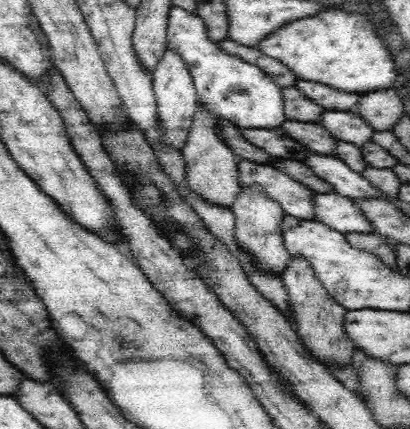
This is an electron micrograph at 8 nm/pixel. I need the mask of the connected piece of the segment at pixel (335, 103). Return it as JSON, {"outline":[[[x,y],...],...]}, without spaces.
{"outline":[[[297,80],[294,85],[303,95],[329,111],[354,112],[362,94],[342,92],[319,82]]]}

